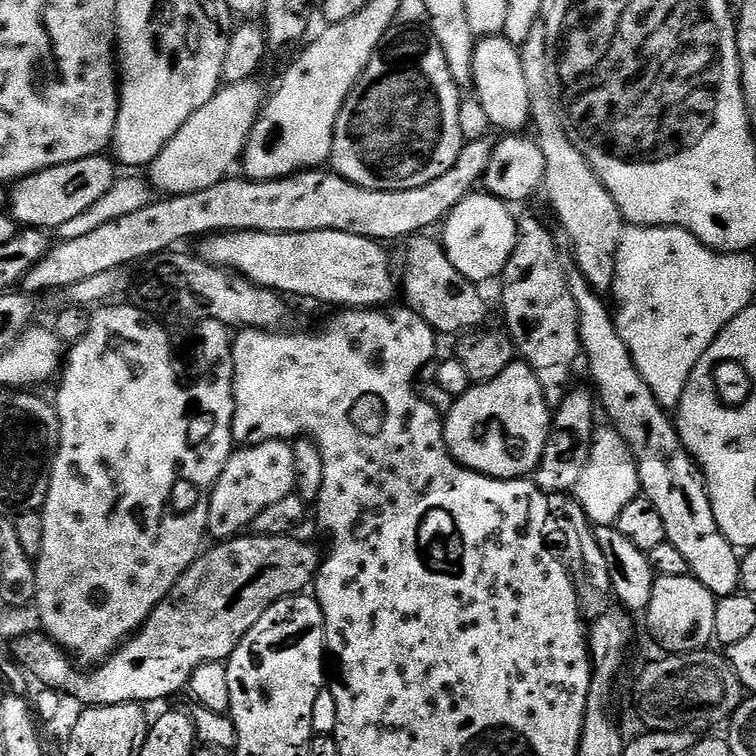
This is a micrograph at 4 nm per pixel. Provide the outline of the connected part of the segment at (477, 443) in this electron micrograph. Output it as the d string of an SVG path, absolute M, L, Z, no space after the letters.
M513 362L506 366L506 370L502 370L502 374L490 382L473 383L469 392L453 399L452 408L444 416L446 446L454 459L463 468L481 472L496 480L519 480L535 473L546 450L548 430L551 427L552 412L542 394L542 386L538 386L534 370L530 370L530 366L523 362Z

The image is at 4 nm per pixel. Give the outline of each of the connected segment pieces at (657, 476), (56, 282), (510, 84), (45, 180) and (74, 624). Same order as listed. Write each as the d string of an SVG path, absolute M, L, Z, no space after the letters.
M572 270L568 272L568 285L570 294L578 306L578 334L580 335L580 350L583 359L588 359L588 372L596 383L595 395L598 397L599 407L608 415L607 423L616 429L616 433L628 443L632 457L638 466L640 491L643 499L648 500L658 510L662 523L666 525L666 541L675 546L686 558L686 566L692 577L700 583L705 593L716 592L717 597L737 595L740 588L740 561L741 553L722 534L718 526L718 518L714 518L714 510L710 506L708 489L704 483L704 476L700 467L696 465L692 455L684 449L680 435L676 433L673 417L659 404L642 374L634 366L634 358L630 358L630 350L626 350L626 342L622 342L622 334L616 329L616 317L613 309L604 305L605 300L601 293L592 289L590 282L581 272Z
M488 138L467 141L455 166L446 170L442 178L434 178L434 182L426 182L426 186L414 190L370 190L331 170L309 170L282 180L229 178L194 194L156 198L130 214L103 221L97 228L64 238L61 244L55 243L46 258L24 275L22 288L29 294L59 293L74 286L74 282L94 278L94 274L136 266L139 260L158 258L163 252L173 251L183 245L180 244L183 240L195 241L218 232L338 230L377 242L404 242L427 233L436 223L437 227L448 219L458 202L472 195L484 179L486 166L490 166L493 147L493 141Z
M503 34L475 41L472 87L474 98L486 109L486 118L490 118L493 129L501 128L499 131L504 134L520 134L529 127L532 119L530 94L526 91L522 75L520 49L511 44Z
M101 154L30 174L11 185L10 215L17 225L28 230L67 229L73 218L96 207L116 185L118 173L115 167L117 165L107 155Z
M112 302L107 306L100 306L92 312L92 321L90 322L90 330L86 330L86 335L80 339L77 344L71 345L67 349L66 359L62 364L62 375L59 377L60 389L56 392L56 400L54 399L54 407L56 416L60 420L60 447L56 449L56 458L52 462L52 473L50 474L50 486L48 493L44 499L42 518L42 554L35 557L34 563L36 566L36 602L34 605L35 611L40 611L40 624L45 636L49 636L55 644L59 644L61 648L72 658L75 663L80 666L97 666L104 664L105 661L111 659L116 653L116 649L132 635L133 632L139 632L140 627L146 622L146 618L162 601L168 597L170 590L178 582L178 578L183 574L191 564L196 561L196 557L202 551L200 543L206 540L208 530L208 497L212 491L212 485L216 483L216 479L222 474L222 470L226 466L226 462L234 451L232 443L232 419L234 418L234 390L232 389L232 342L233 337L230 335L230 329L222 322L214 322L213 320L205 320L199 325L200 332L204 337L201 340L196 340L192 344L192 368L197 372L196 384L184 384L184 380L180 377L180 372L176 369L176 356L172 353L172 340L168 337L168 332L156 320L151 320L150 317L144 316L140 320L140 325L136 328L136 336L132 336L132 308L128 302Z

